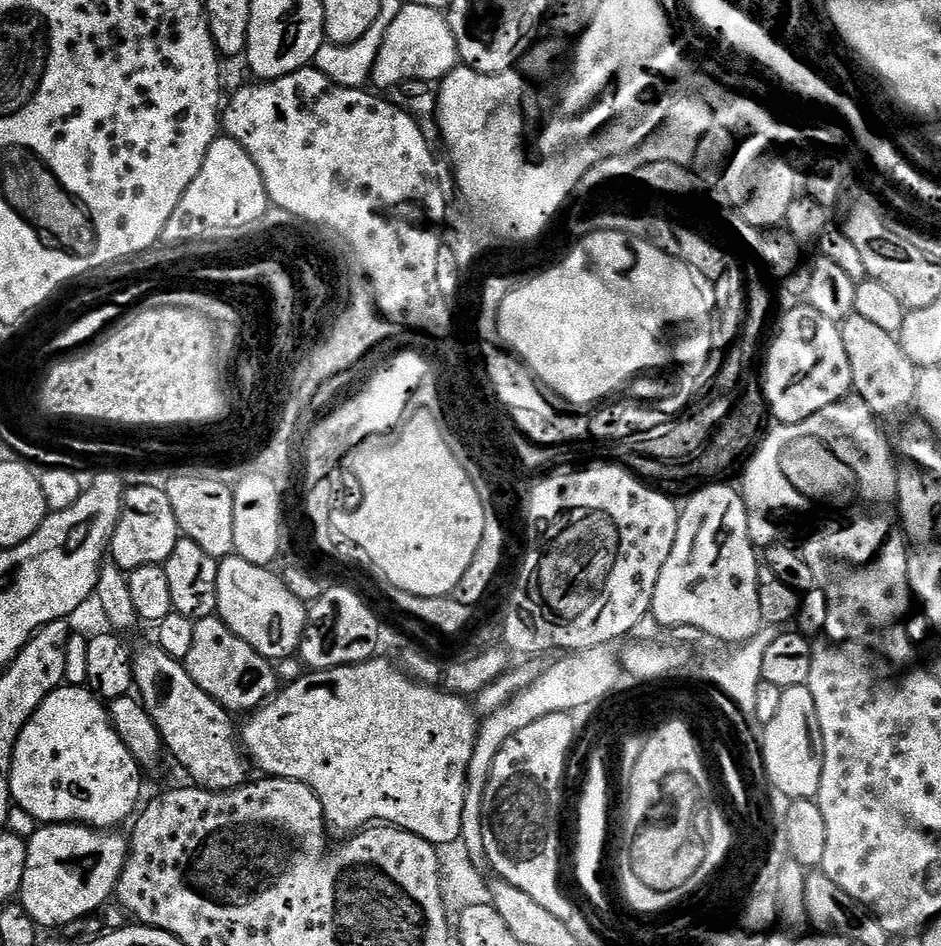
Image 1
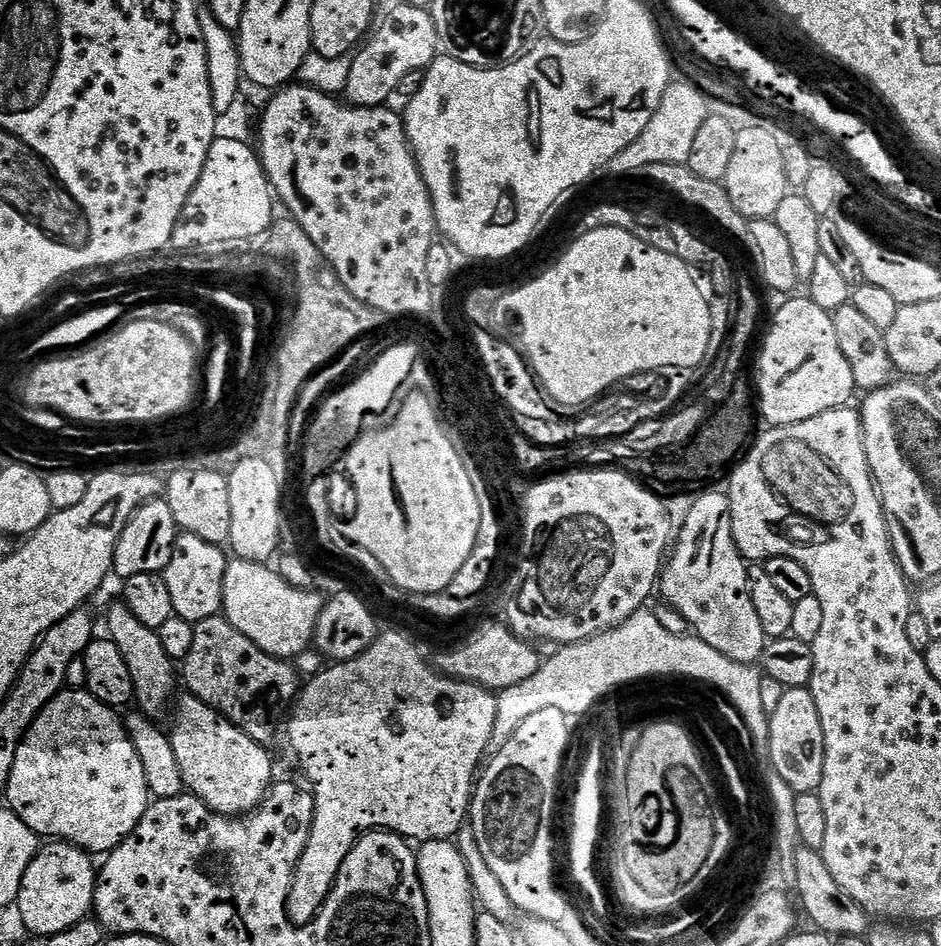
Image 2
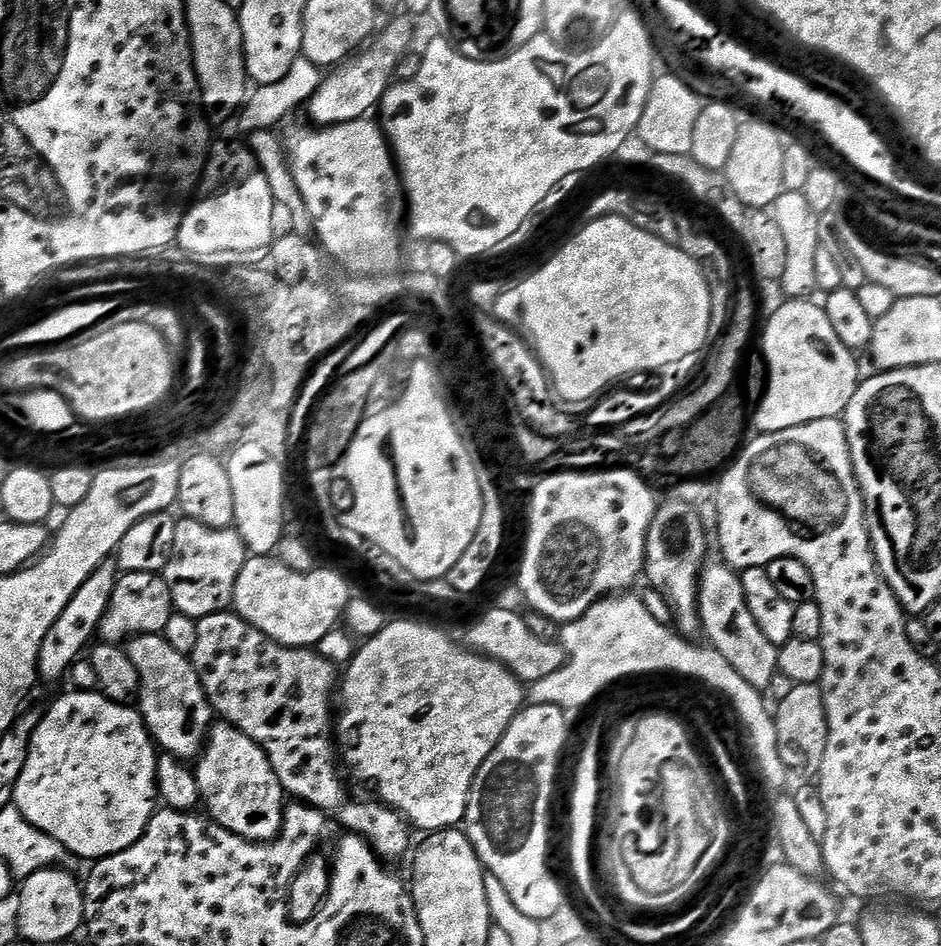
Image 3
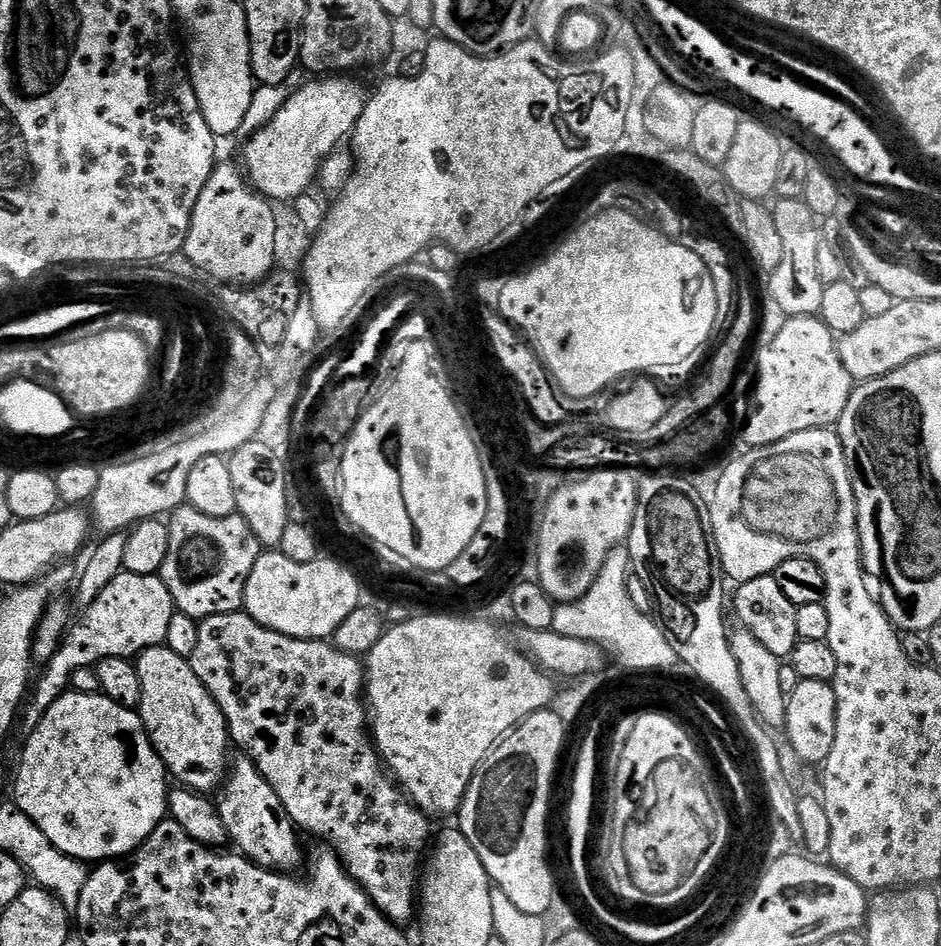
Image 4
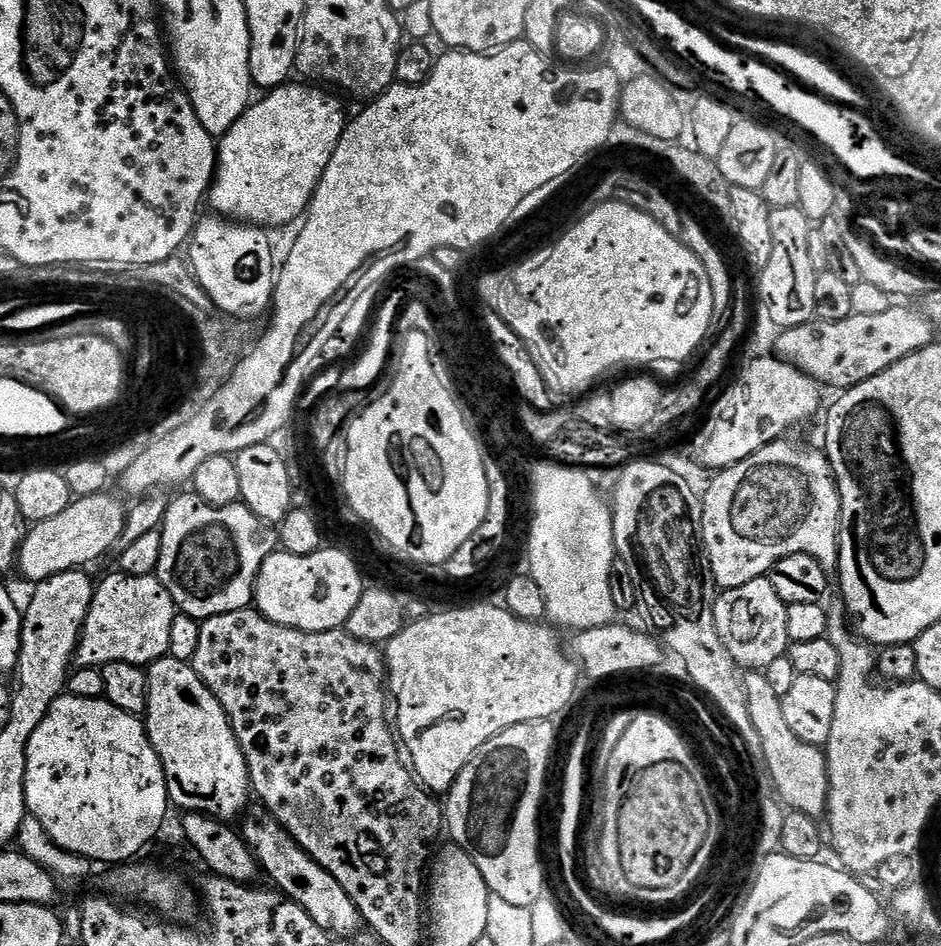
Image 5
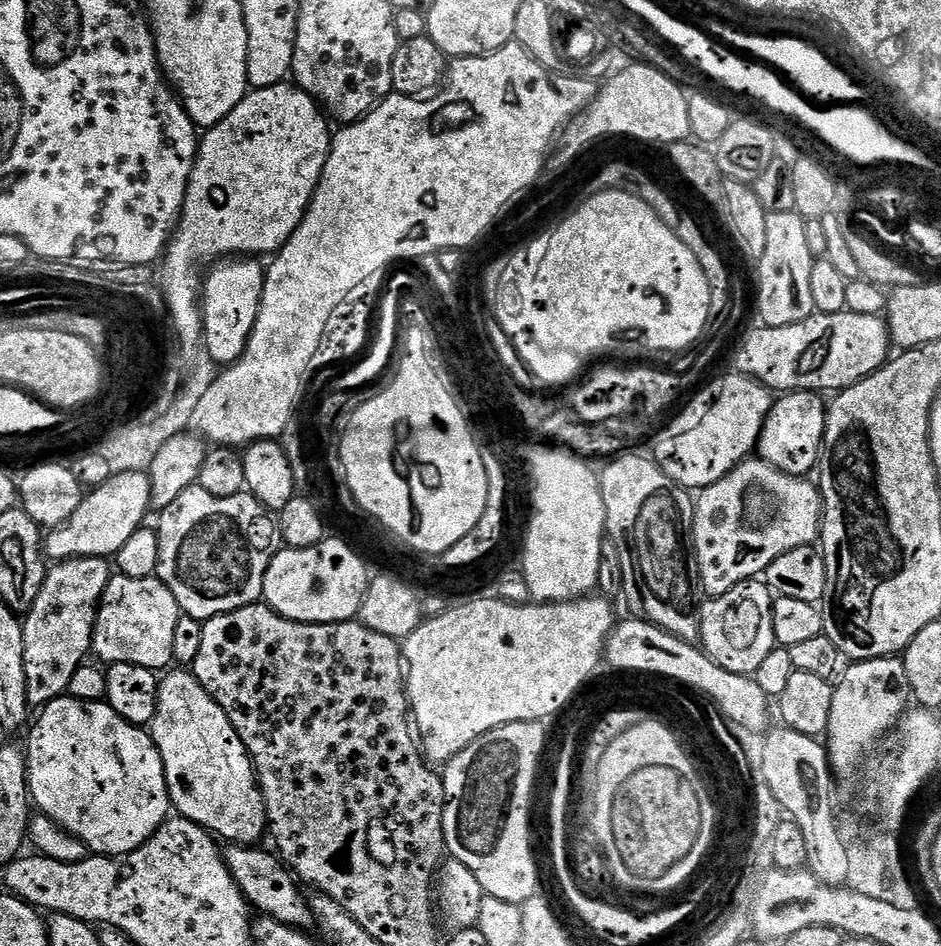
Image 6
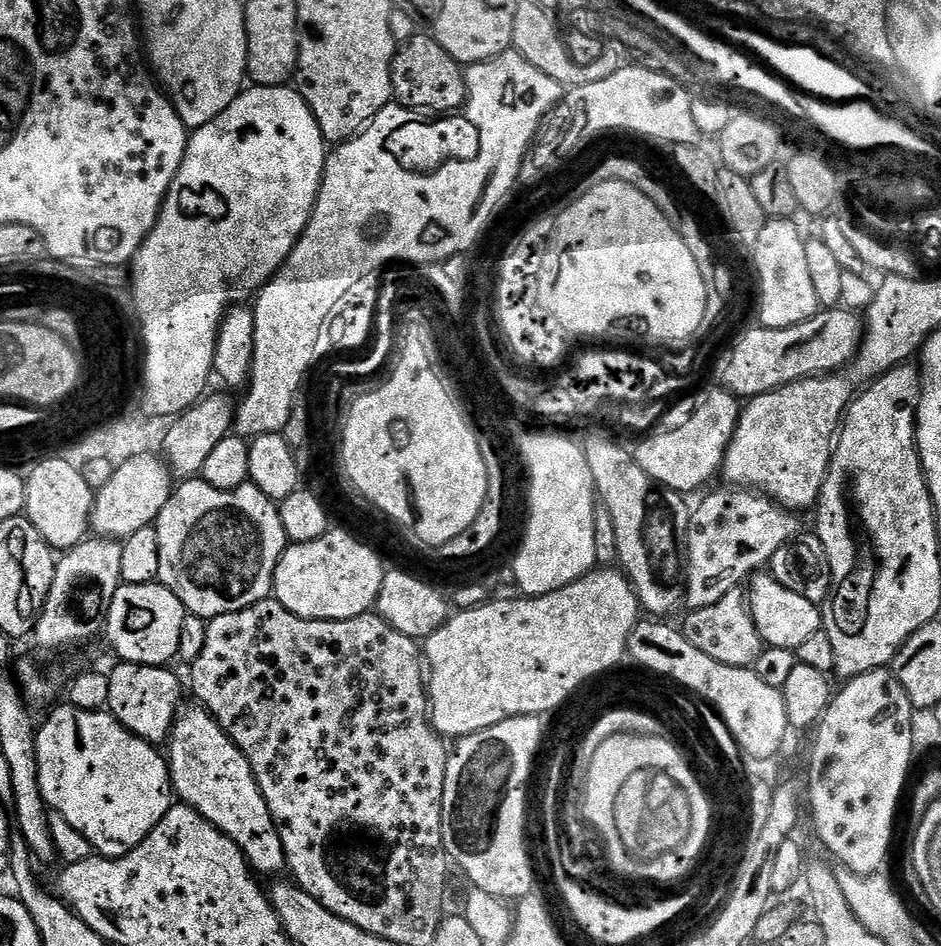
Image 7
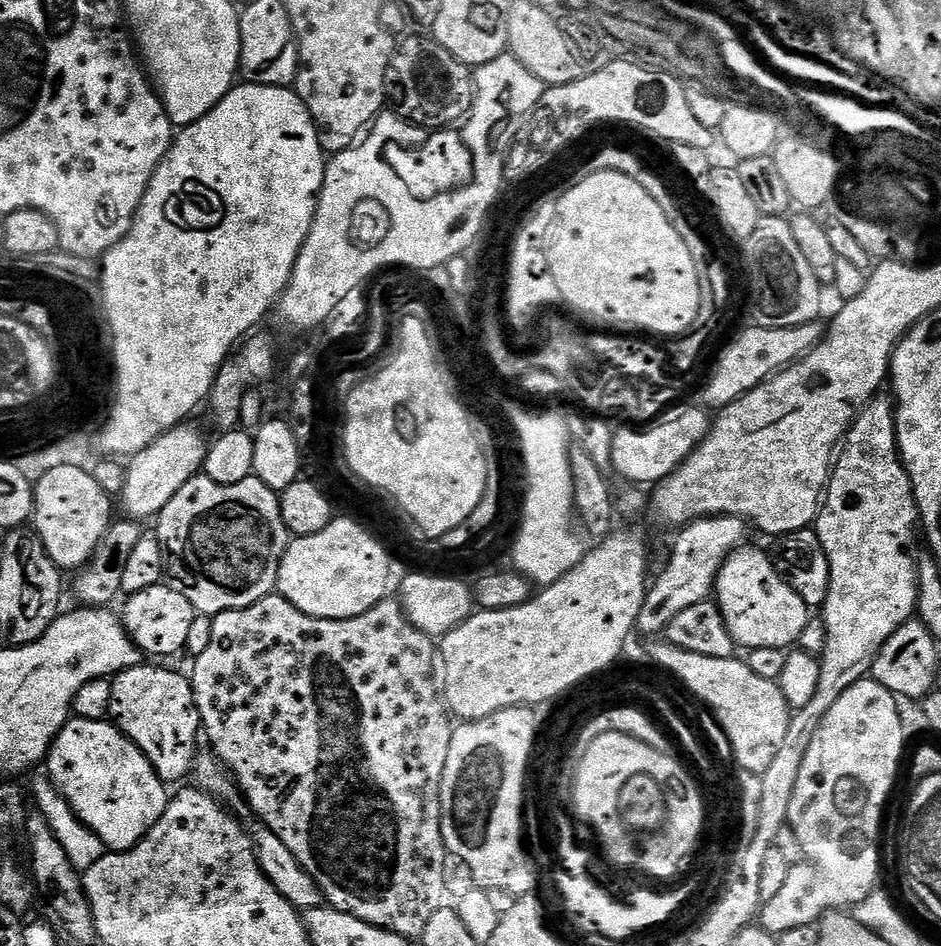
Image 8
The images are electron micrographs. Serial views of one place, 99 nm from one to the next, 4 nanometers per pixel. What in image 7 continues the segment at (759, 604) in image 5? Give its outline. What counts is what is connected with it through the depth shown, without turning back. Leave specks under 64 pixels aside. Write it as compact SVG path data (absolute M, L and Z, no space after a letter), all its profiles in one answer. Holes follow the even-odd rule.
M737 590L718 598L714 606L702 606L691 609L689 616L682 623L682 631L690 646L702 650L706 658L714 658L714 662L722 662L735 668L752 668L758 654L766 647L763 638L752 623L752 614L748 611L748 597Z

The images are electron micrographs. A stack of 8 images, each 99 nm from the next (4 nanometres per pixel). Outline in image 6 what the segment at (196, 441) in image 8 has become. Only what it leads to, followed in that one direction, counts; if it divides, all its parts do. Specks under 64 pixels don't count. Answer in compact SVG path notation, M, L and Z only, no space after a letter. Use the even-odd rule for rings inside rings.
M117 472L104 484L91 489L78 510L59 528L51 529L43 541L45 557L49 561L74 558L115 557L122 546L145 523L152 508L152 486L147 472Z

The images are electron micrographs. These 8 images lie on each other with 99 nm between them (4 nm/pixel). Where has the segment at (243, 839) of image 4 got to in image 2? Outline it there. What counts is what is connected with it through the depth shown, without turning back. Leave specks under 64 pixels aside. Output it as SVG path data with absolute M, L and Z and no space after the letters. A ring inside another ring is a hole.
M191 694L179 697L180 705L176 708L176 725L170 728L174 756L183 772L185 789L191 795L197 796L212 812L219 816L235 816L256 811L261 802L268 797L274 783L272 777L272 756L255 740L255 735L249 734L245 729L232 723L221 712L211 708Z

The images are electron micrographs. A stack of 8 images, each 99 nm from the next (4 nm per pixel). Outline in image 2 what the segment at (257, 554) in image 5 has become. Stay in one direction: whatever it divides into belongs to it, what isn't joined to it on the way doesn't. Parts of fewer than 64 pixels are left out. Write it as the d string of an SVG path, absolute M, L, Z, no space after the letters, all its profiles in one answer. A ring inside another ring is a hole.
M181 531L177 535L170 566L164 568L162 575L166 590L170 590L173 613L186 618L186 622L194 626L206 618L221 615L224 607L224 579L230 563L229 553L224 551L221 545L211 544L189 532Z

